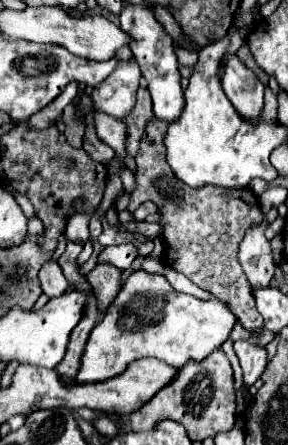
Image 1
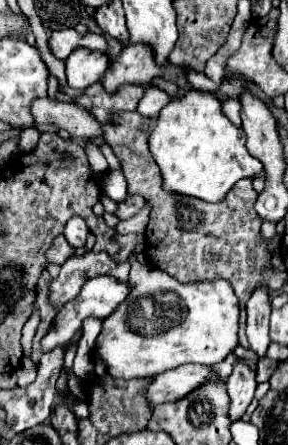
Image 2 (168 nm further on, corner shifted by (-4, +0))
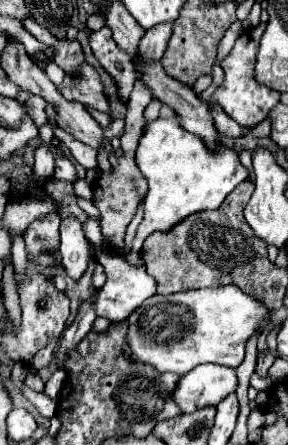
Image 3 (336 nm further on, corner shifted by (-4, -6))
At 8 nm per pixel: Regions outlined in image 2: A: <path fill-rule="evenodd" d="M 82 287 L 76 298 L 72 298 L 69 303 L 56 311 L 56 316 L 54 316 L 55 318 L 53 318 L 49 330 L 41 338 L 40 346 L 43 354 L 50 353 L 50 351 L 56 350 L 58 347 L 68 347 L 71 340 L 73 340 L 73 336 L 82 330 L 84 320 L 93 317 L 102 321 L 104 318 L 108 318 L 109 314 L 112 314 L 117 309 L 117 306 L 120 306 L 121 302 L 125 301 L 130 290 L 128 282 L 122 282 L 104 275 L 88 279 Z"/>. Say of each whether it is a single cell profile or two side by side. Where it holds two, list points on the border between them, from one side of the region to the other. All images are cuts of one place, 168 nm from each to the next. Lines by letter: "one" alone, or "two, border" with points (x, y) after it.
A: one

